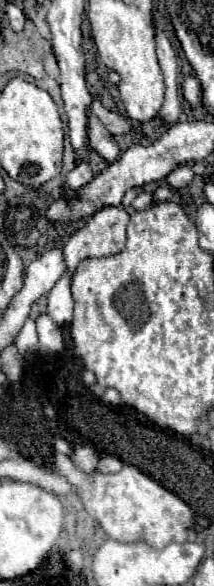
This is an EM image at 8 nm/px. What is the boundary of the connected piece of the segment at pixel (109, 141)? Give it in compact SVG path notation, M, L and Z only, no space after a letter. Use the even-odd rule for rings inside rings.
M93 114L89 118L89 146L99 156L103 156L109 164L115 162L117 156L119 156L119 146L115 142L115 138L107 132L107 128L101 124L101 120Z

